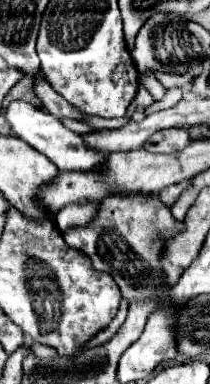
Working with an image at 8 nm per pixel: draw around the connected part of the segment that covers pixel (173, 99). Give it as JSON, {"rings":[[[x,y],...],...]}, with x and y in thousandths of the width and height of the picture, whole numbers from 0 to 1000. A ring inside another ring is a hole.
{"rings":[[[857,227],[800,232],[786,253],[771,260],[729,268],[719,276],[690,284],[690,297],[714,299],[743,289],[838,276],[867,255],[867,245],[867,232]]]}

